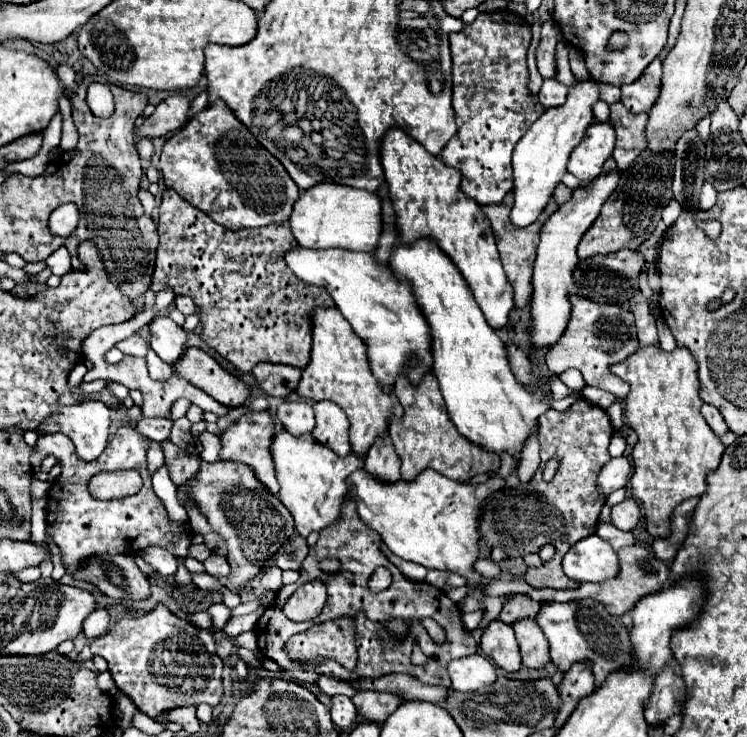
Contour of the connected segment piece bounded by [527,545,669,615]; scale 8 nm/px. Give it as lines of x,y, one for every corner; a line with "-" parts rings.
631,545
631,547
623,547
617,551
619,557
619,573
613,579
607,579
605,583
581,583
577,589
557,590
551,588
535,589
529,585
527,593
535,599
535,601
571,601
571,599
595,599
599,603
603,603
603,607
611,613
611,615
623,615
625,611
629,611
635,601
643,595
655,593
659,591
667,577
669,577
669,569
663,561
659,561
655,557
653,551
641,547
641,545

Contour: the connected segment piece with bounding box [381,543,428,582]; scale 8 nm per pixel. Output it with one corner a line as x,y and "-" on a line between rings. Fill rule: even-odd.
381,543
381,550
406,578
414,582
422,582
425,580
428,569
417,563
405,561
405,559
401,559
401,557
397,557
397,555
393,555
384,543

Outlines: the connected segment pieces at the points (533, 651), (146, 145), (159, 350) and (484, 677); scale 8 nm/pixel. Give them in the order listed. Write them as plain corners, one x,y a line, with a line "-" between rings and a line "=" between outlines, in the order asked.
519,619
511,627
519,641
523,665
535,669
543,667
549,661
549,651
547,639
543,639
543,631
539,631
539,625
533,619
=
143,137
143,139
137,139
137,151
139,151
139,157
149,163
151,157
153,157
153,141
149,137
=
169,315
155,317
149,323
149,347
169,365
173,365
187,347
187,333
171,321
=
473,653
449,663
449,677
455,691
477,691
497,679
497,665
483,653

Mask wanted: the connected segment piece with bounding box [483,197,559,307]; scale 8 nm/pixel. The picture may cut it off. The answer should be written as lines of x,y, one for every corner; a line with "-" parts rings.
555,197
549,199
549,203
545,205
543,213
539,215
539,219
527,227
515,227
509,219
509,213
511,213
511,207
509,205
483,205
483,213
487,215
487,219
491,221
491,229
493,229
493,235
497,239
497,249
499,249
499,255
501,255
501,263
503,263
503,269
507,273
507,279
509,283
513,285
513,291
515,291
515,305
517,307
525,307
529,305
531,301
531,293
533,293
533,287
531,287
531,275
533,275
533,263
535,263
535,251
537,251
537,245
539,245
539,231
543,227
543,223
549,219
549,215
557,209
557,201

